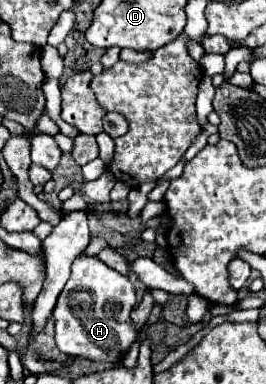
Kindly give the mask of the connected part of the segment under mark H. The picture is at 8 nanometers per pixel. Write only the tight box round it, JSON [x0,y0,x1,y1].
[54,257,138,363]

